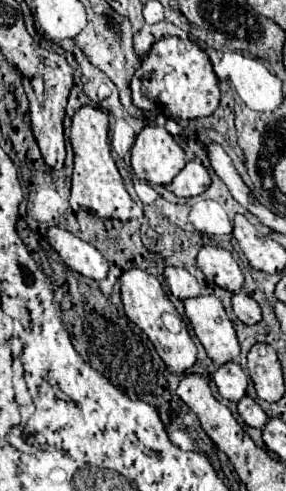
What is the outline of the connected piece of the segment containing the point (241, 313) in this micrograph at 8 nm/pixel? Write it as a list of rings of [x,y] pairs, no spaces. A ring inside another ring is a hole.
[[[234,293],[232,309],[234,309],[236,317],[242,323],[246,323],[246,325],[254,325],[254,323],[258,323],[262,319],[258,303],[250,295],[246,295],[246,293]]]

